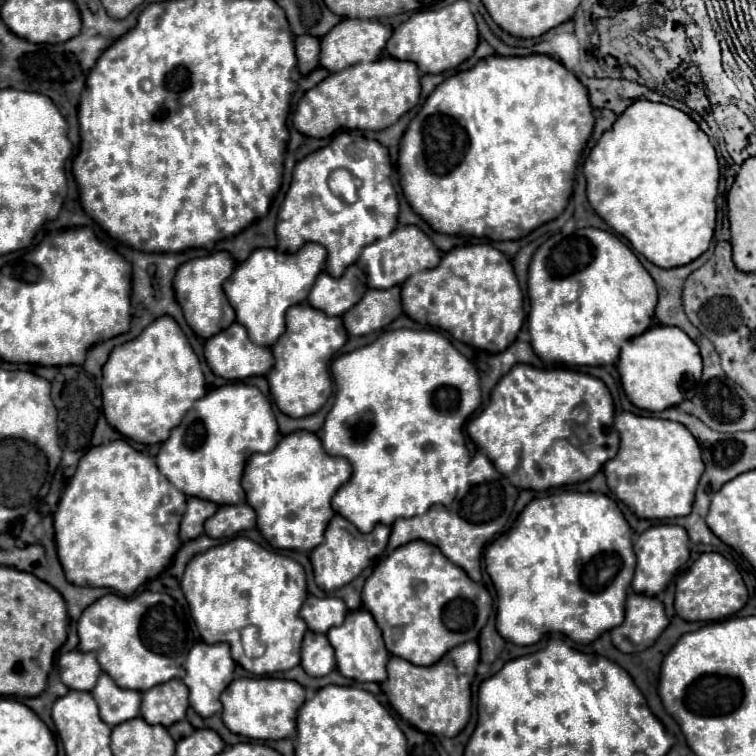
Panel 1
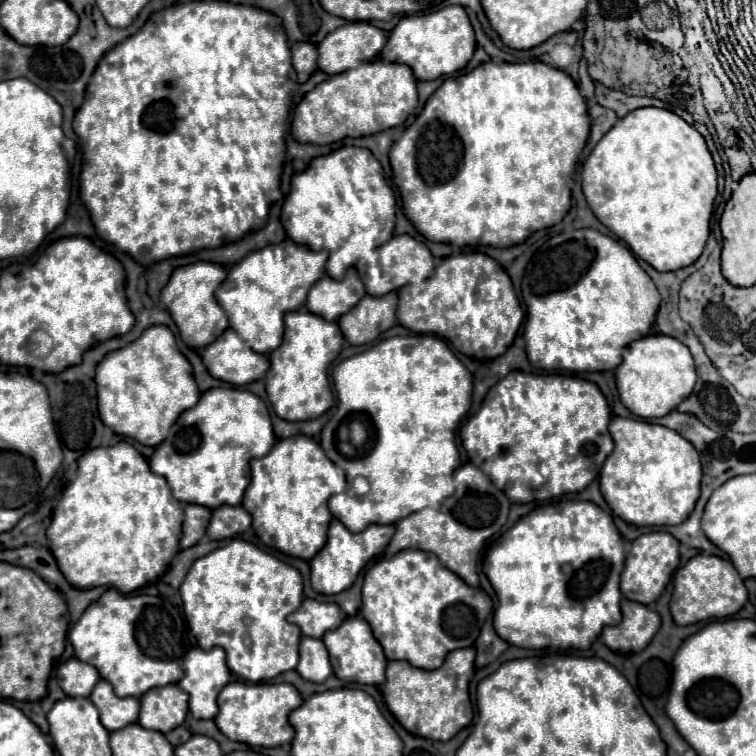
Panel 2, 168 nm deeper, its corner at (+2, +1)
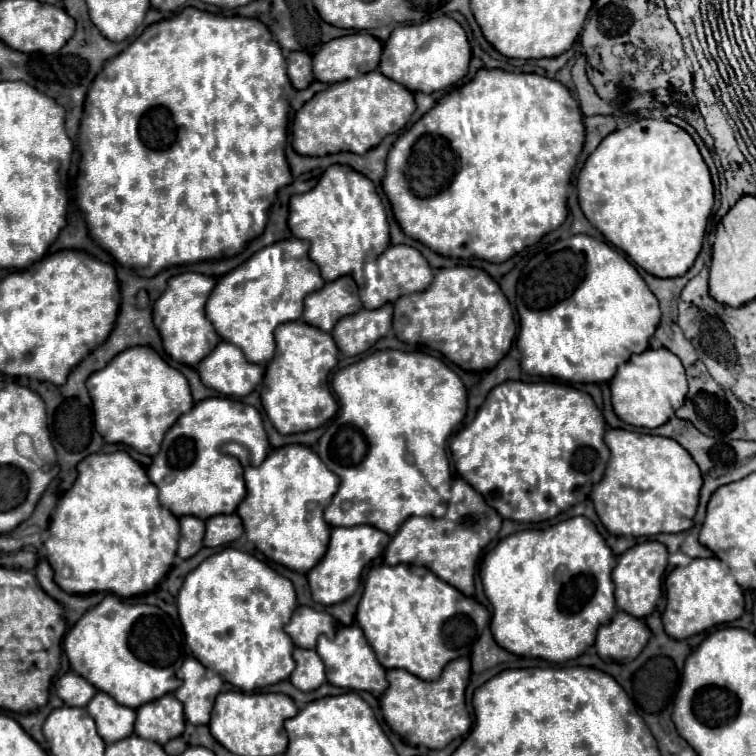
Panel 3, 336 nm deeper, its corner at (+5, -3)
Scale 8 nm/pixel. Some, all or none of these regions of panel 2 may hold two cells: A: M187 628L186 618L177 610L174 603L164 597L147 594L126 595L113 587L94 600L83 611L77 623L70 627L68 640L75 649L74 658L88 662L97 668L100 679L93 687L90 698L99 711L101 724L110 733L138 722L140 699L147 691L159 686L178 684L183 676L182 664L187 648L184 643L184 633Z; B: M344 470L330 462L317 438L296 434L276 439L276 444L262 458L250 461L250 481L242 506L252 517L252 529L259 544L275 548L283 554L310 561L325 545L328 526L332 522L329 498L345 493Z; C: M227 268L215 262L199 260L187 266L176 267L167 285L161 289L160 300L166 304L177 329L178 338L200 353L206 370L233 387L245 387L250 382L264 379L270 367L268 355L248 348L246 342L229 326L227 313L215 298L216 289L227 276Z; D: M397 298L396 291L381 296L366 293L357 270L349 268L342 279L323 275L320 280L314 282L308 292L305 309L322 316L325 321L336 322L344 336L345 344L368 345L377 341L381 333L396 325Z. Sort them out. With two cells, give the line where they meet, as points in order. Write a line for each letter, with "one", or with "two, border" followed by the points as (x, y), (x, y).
A: two, border (100, 679), (102, 678), (107, 681), (119, 696), (133, 695), (139, 699)
B: one
C: two, border (230, 327), (214, 340), (198, 351)
D: two, border (366, 293), (355, 305), (335, 321)

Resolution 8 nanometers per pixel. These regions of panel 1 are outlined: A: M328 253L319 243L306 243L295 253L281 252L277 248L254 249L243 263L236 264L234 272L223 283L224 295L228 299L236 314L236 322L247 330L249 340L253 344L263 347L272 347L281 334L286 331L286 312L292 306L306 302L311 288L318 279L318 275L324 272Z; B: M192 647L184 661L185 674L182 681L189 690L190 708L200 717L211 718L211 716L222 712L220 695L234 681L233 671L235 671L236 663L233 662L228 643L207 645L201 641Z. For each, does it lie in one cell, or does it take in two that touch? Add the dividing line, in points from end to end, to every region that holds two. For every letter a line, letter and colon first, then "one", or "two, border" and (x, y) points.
A: one
B: one

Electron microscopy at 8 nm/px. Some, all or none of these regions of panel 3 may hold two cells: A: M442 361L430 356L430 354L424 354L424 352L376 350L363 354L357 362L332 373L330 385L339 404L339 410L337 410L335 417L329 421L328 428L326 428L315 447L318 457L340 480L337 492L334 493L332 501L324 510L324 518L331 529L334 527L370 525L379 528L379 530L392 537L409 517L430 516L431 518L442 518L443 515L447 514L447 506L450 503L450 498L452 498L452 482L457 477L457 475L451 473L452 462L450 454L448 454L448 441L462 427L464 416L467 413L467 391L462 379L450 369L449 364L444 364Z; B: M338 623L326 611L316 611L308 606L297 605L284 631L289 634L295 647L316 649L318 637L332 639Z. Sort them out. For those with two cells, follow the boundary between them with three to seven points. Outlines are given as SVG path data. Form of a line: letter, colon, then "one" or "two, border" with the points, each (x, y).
A: one
B: one

